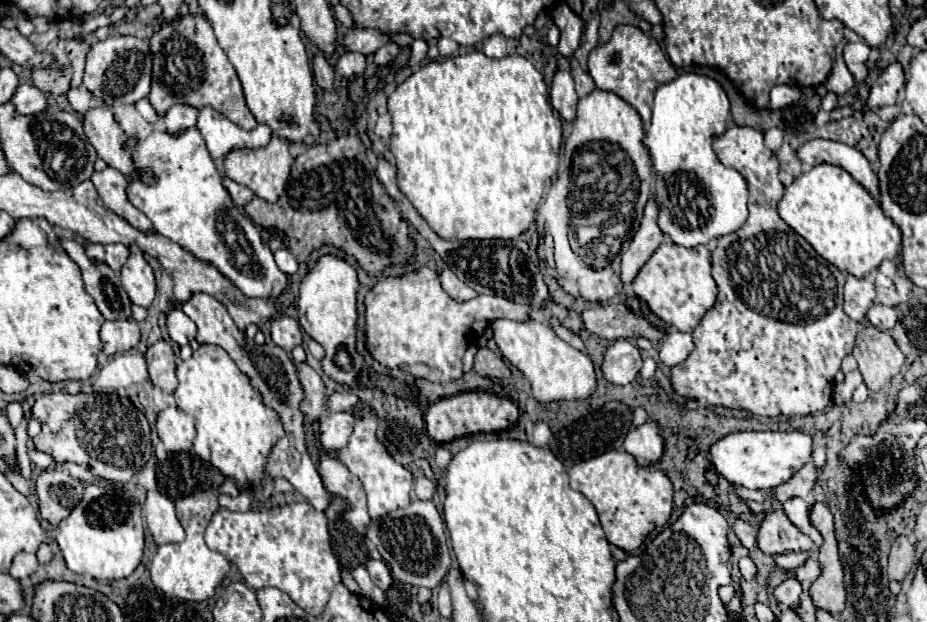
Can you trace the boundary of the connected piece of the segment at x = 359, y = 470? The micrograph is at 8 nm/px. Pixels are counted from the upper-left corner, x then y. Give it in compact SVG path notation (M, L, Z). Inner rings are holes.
M348 391L346 393L332 393L328 397L328 409L330 411L348 411L348 413L356 415L354 433L352 433L348 445L344 449L340 449L336 453L336 457L348 467L348 471L352 475L356 475L362 481L362 485L366 489L368 514L371 519L386 517L390 511L394 511L398 507L408 507L410 505L410 491L414 487L414 477L404 465L394 461L394 457L378 441L376 431L378 431L380 419L376 417L374 409L370 405L360 407L360 399Z

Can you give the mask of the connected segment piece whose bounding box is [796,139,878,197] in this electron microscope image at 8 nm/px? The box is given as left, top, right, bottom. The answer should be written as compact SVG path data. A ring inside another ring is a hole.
M812 139L806 141L798 151L798 159L808 165L820 165L830 163L846 169L860 185L864 185L874 197L878 195L878 181L876 173L872 171L868 159L854 147L830 141L830 139Z

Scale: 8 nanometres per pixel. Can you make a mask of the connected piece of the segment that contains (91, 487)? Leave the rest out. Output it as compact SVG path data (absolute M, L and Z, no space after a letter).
M88 483L82 501L58 525L56 541L70 571L90 575L96 581L128 577L140 565L144 549L140 503L130 497L122 487Z

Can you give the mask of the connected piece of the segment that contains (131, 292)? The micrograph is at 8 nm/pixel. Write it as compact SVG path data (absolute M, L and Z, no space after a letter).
M132 251L128 261L122 267L122 285L130 297L132 303L150 307L156 295L156 285L154 285L154 273L148 261L144 259L144 253Z

